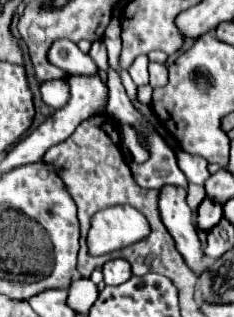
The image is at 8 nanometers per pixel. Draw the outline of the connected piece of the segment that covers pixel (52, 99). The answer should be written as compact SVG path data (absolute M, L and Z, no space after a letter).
M49 80L41 84L43 102L53 108L63 108L69 98L69 84L67 80Z

